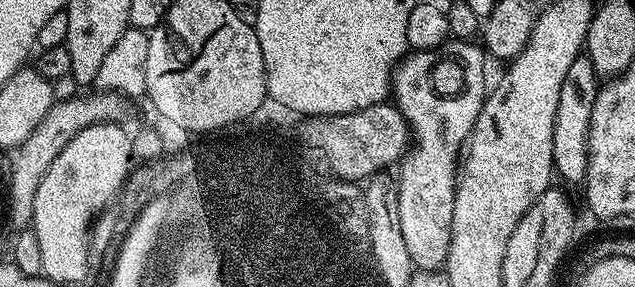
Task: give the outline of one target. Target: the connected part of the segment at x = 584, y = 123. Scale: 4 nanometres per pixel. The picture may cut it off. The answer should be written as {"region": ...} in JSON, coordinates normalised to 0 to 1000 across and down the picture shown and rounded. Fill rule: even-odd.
{"region":[[[920,185],[894,240],[882,293],[882,341],[876,362],[876,436],[869,449],[869,547],[872,606],[887,641],[921,641],[926,589],[926,463],[932,422],[932,366],[939,366],[945,268],[937,254],[932,213]]]}

